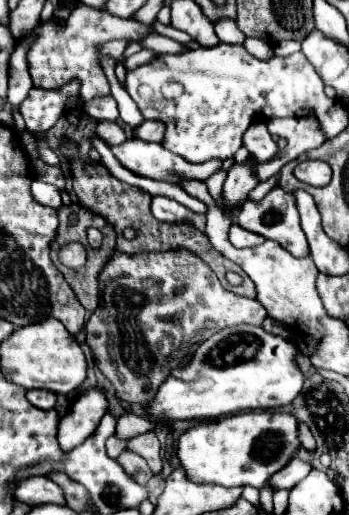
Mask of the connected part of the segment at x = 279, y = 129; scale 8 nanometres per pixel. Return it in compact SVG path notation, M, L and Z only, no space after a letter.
M268 120L268 130L280 138L286 138L288 144L272 160L254 164L254 174L258 176L258 182L266 182L270 176L278 174L284 164L296 160L306 150L318 148L324 142L324 136L316 132L316 124L312 124L312 120Z

